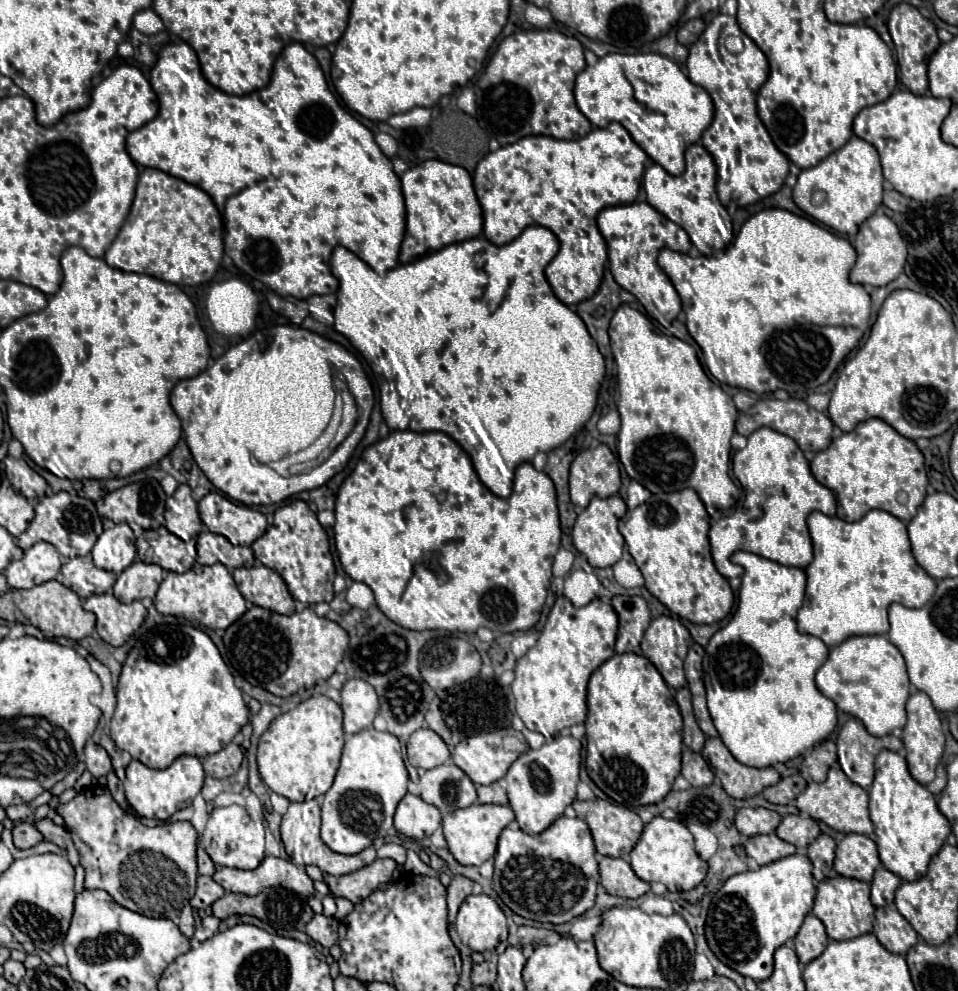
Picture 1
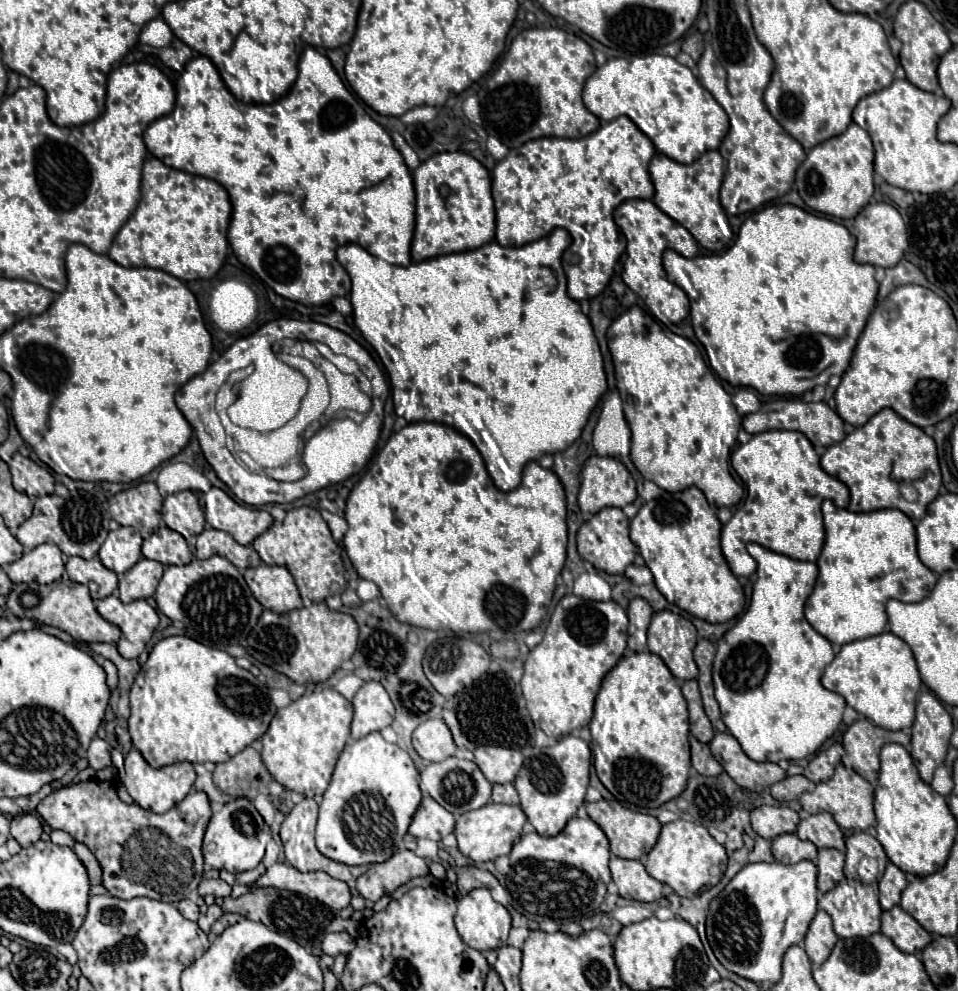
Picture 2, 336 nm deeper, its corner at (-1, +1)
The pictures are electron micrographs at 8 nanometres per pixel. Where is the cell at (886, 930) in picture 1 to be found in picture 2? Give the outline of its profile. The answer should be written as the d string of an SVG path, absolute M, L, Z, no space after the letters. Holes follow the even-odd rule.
M901 907L883 911L881 915L881 933L885 933L903 953L921 955L925 945L931 943L933 935L925 931L909 913Z

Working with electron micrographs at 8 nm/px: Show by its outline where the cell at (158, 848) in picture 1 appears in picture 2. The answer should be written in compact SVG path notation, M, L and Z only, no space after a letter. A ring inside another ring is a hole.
M89 779L77 785L67 785L53 791L37 805L37 813L51 825L51 829L61 829L71 833L79 843L87 845L91 853L97 857L103 869L103 887L119 897L119 899L133 899L133 897L149 897L157 901L177 903L179 899L189 897L201 883L203 873L203 855L201 855L201 841L205 827L211 819L209 799L203 791L191 791L181 803L169 809L163 815L151 813L141 809L137 803L123 803L117 797L115 785L109 781Z

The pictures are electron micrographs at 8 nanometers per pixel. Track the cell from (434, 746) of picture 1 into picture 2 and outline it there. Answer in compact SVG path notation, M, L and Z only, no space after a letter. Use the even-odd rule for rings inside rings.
M443 719L423 721L413 731L413 747L425 761L443 761L457 751L451 731Z

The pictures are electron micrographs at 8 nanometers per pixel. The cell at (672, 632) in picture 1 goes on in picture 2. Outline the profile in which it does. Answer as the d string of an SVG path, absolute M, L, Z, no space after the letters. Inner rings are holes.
M659 611L651 619L647 637L649 651L659 655L679 681L697 677L699 671L693 659L697 629L689 619L673 611Z

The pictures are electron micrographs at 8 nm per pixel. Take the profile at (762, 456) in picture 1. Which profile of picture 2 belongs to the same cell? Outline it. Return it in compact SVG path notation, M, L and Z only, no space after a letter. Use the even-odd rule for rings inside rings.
M799 431L757 433L733 451L731 465L747 485L744 505L721 531L723 555L733 575L751 575L751 555L747 553L747 543L751 541L791 559L815 561L825 541L821 503L831 499L837 507L847 507L849 489L843 481L821 469L811 441Z

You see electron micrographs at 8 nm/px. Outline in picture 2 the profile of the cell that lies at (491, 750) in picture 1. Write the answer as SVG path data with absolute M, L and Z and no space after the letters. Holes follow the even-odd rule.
M483 745L473 751L475 763L479 769L485 773L485 777L491 783L511 783L515 781L521 765L523 765L523 755L515 749L507 747L493 747L493 745Z

